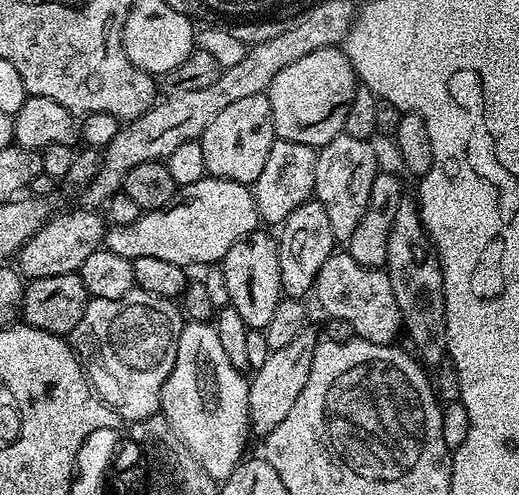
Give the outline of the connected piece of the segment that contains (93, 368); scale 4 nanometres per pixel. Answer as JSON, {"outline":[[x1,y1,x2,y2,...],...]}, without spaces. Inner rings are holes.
{"outline":[[135,286,126,297,114,297,114,301,89,298,82,313,82,321,74,325,70,336,73,351,81,363,86,365,88,382,102,402,117,411,121,420,129,424,139,419,148,419,160,411,160,394,170,369,174,369,174,357,178,353,178,337,182,333,185,316,175,302,158,293,143,291]]}

